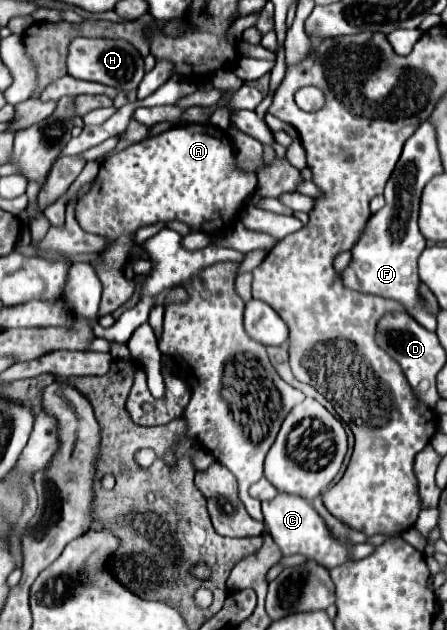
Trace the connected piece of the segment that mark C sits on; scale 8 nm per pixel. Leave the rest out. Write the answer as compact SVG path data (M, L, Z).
M278 494L276 498L272 498L268 502L262 502L262 512L264 512L266 530L272 534L274 542L278 544L278 548L282 550L284 556L304 554L304 556L320 562L328 570L348 562L348 550L352 546L338 544L330 536L324 520L316 514L316 510L312 508L312 504L308 500L304 500L300 496L294 496L294 494Z

